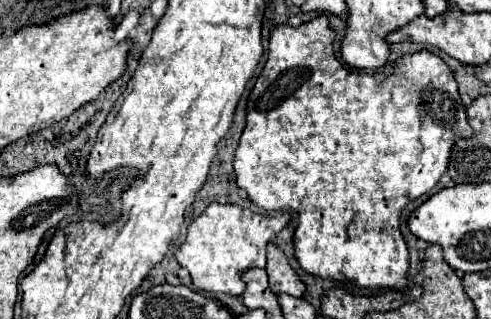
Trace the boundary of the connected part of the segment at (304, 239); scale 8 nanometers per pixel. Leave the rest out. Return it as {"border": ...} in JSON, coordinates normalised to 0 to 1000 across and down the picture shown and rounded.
{"border":[[[646,50],[629,69],[617,69],[605,88],[593,88],[585,75],[568,75],[552,94],[548,119],[548,169],[544,201],[532,219],[519,276],[507,295],[507,339],[499,364],[499,408],[491,420],[487,458],[479,470],[479,571],[487,589],[495,589],[507,614],[507,627],[536,658],[576,658],[589,652],[605,665],[605,715],[597,734],[597,771],[601,771],[601,809],[609,834],[642,865],[654,871],[678,871],[686,884],[723,884],[739,903],[800,903],[800,909],[829,909],[829,846],[833,846],[833,790],[829,765],[813,727],[813,671],[817,658],[845,621],[878,602],[878,589],[894,571],[898,545],[910,533],[910,508],[919,489],[919,458],[931,433],[955,433],[963,420],[959,395],[951,389],[947,332],[931,288],[931,257],[914,219],[914,207],[882,163],[857,157],[845,169],[825,169],[809,194],[788,201],[788,213],[764,219],[764,226],[727,226],[707,213],[682,182],[678,163],[678,125],[682,100],[670,88],[662,50]]]}

